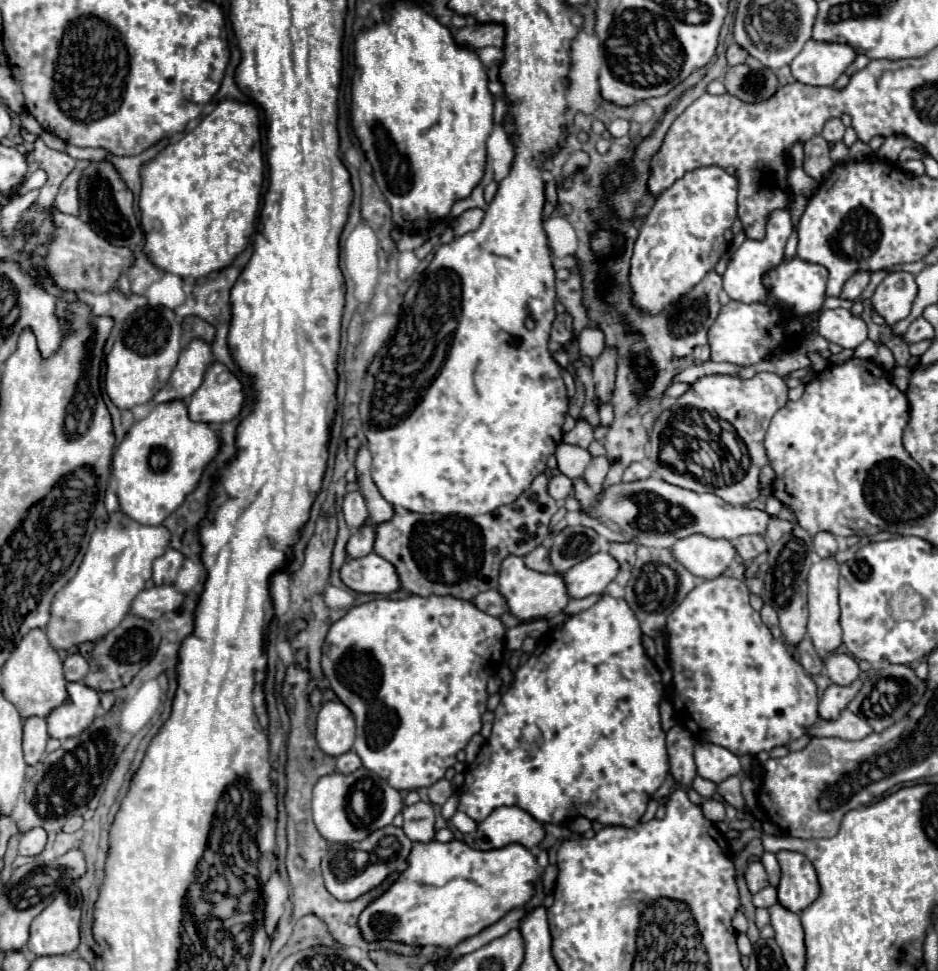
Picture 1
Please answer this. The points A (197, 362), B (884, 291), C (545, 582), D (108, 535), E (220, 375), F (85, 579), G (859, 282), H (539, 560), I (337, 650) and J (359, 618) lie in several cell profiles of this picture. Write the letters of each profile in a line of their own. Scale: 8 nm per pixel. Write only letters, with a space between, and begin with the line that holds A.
A
B
C
D F
E
G
H
I J

